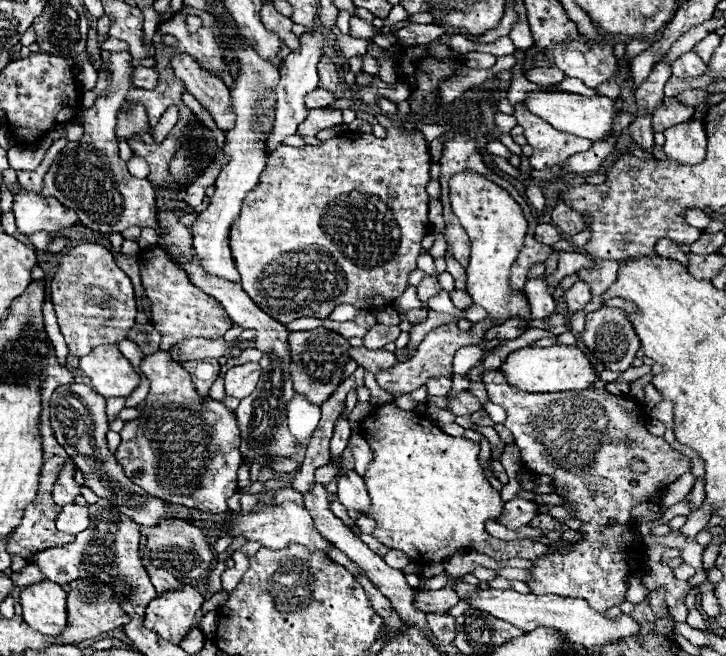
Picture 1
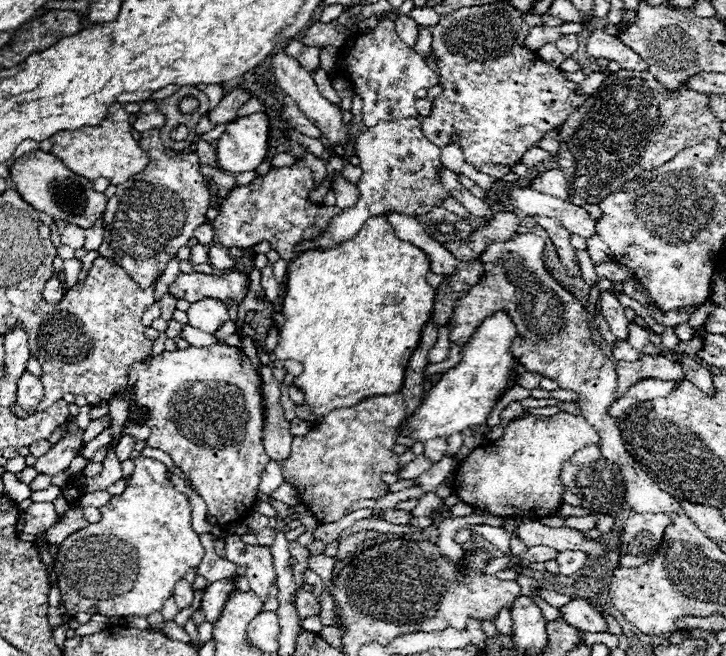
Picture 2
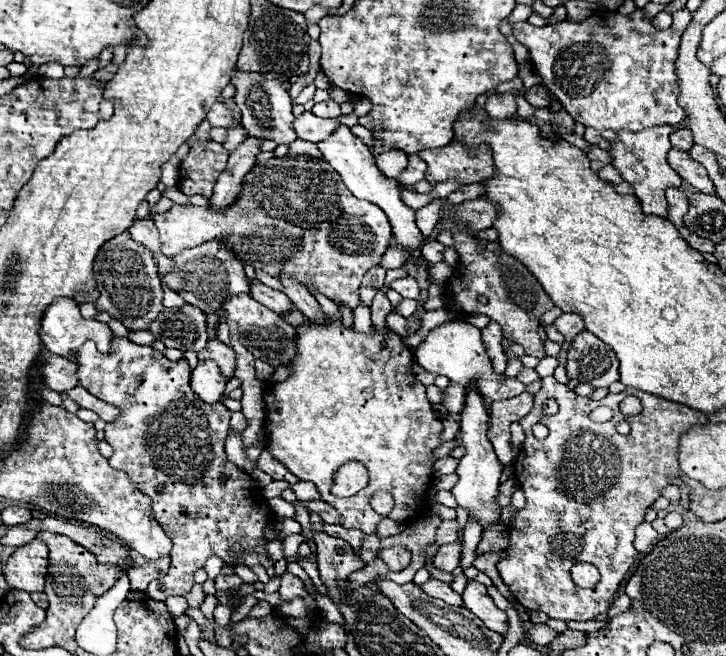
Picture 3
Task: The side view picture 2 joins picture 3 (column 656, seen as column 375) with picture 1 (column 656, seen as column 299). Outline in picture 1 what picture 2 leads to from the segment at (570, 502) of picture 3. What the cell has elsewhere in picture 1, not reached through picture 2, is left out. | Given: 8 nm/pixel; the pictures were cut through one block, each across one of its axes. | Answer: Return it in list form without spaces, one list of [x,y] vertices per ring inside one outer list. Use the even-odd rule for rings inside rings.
[[[496,368],[496,370],[488,370],[488,372],[484,372],[482,382],[484,382],[484,386],[486,386],[488,398],[490,398],[492,402],[500,404],[500,406],[506,410],[504,426],[514,434],[514,438],[516,438],[516,446],[520,448],[520,454],[522,454],[522,462],[524,462],[524,466],[526,466],[528,470],[532,470],[532,472],[552,476],[552,478],[554,478],[552,484],[560,488],[560,496],[564,496],[564,498],[570,502],[570,504],[566,504],[566,508],[574,510],[574,512],[576,512],[576,518],[584,522],[582,528],[580,528],[582,540],[576,542],[576,544],[568,544],[568,548],[570,548],[568,554],[560,554],[558,550],[552,548],[550,554],[546,554],[546,556],[534,560],[534,566],[530,568],[530,574],[532,574],[534,580],[532,580],[528,586],[532,588],[534,594],[558,594],[558,596],[568,596],[568,598],[584,598],[584,600],[588,600],[588,604],[590,604],[594,610],[602,610],[602,612],[608,610],[608,608],[612,608],[612,606],[620,606],[620,604],[626,600],[626,582],[624,582],[624,578],[626,578],[630,572],[638,570],[638,568],[642,566],[642,558],[644,558],[644,554],[642,554],[642,552],[644,552],[642,542],[638,542],[636,536],[634,536],[634,532],[632,532],[632,528],[628,528],[628,524],[630,524],[630,510],[632,510],[634,506],[638,506],[638,504],[648,502],[650,496],[654,496],[654,494],[664,494],[664,492],[666,492],[666,486],[670,486],[672,482],[676,482],[682,474],[690,472],[690,462],[688,462],[688,458],[682,456],[680,452],[672,450],[664,438],[660,438],[660,436],[652,436],[652,434],[646,430],[646,426],[644,426],[644,418],[646,418],[646,414],[644,414],[644,410],[641,410],[640,404],[634,401],[630,396],[627,396],[627,398],[622,398],[622,396],[612,396],[612,394],[608,394],[608,392],[604,392],[604,390],[596,390],[596,388],[586,390],[586,392],[582,392],[582,390],[580,390],[580,392],[578,392],[578,390],[574,390],[574,392],[572,392],[572,390],[568,390],[568,392],[546,392],[546,394],[522,392],[522,390],[510,386],[510,384],[506,382],[506,376],[504,376],[502,370],[498,370],[498,368]],[[614,438],[630,438],[630,440],[632,440],[632,446],[612,446],[612,440],[614,440]],[[570,450],[572,450],[572,458],[566,458],[566,456],[570,454]],[[632,458],[640,458],[642,462],[646,462],[646,464],[648,464],[648,472],[646,472],[646,474],[632,474],[632,470],[628,468],[628,462],[630,462]],[[632,480],[636,480],[638,484],[636,484],[636,486],[630,484]],[[610,518],[618,520],[618,524],[616,524],[616,526],[606,526]]]

